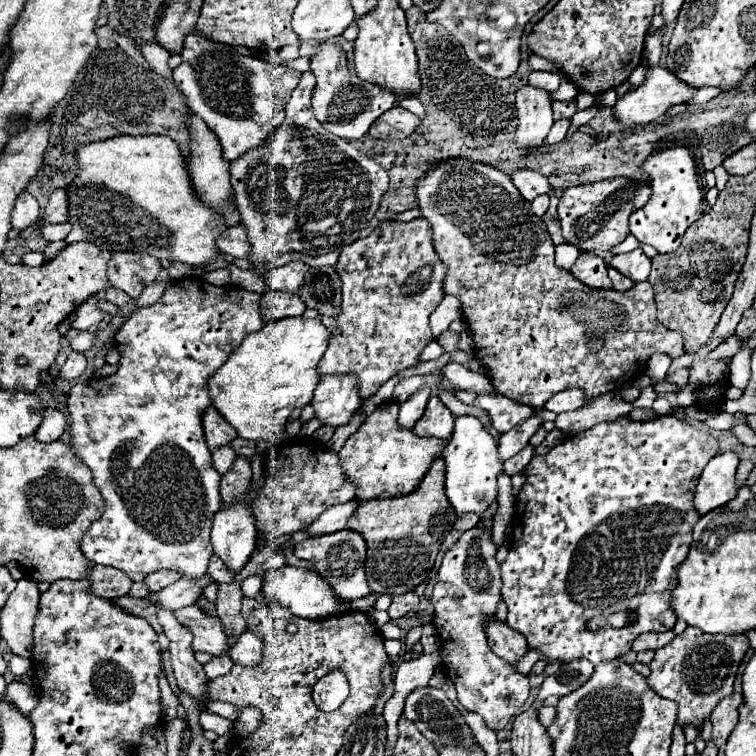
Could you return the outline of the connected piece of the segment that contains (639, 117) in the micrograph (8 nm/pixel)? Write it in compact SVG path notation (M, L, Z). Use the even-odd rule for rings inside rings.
M647 66L647 80L639 88L635 88L635 90L627 92L625 96L621 96L617 100L617 104L613 106L613 110L615 110L615 116L617 116L619 122L623 122L627 126L641 126L641 124L649 124L651 120L663 116L671 106L691 100L695 94L697 94L697 88L683 84L667 68L661 68L661 66L649 68Z

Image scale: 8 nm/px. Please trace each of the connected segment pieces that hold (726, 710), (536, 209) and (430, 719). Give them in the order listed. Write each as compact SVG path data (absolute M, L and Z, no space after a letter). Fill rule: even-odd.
M731 694L721 700L719 706L715 706L715 712L711 712L711 724L713 724L713 742L717 748L721 748L727 742L727 736L737 720L737 708L741 704L741 694Z
M541 194L531 202L531 210L535 216L543 216L549 208L549 194Z
M417 688L413 690L413 694L409 694L407 702L405 702L405 718L409 718L417 728L419 732L429 740L433 742L435 746L463 746L467 750L475 748L477 740L475 740L475 734L473 730L467 726L465 722L465 716L455 708L455 704L451 704L451 700L445 696L443 690L437 690L437 688Z

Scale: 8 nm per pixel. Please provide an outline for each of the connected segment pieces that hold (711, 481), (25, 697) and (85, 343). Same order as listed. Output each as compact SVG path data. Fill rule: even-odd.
M721 452L705 466L693 494L693 506L701 516L733 500L733 496L737 494L737 464L739 456L735 452Z
M13 680L11 684L7 684L7 690L5 690L5 696L1 696L5 702L13 704L19 712L27 714L31 706L35 706L37 702L37 692L29 686L29 684L23 684L23 682L17 682Z
M79 332L73 340L71 340L71 348L77 352L87 352L97 344L97 336L93 332Z

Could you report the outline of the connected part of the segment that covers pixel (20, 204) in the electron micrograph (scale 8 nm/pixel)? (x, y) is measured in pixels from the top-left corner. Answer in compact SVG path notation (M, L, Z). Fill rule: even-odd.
M21 192L13 214L11 214L11 222L15 230L25 230L27 226L33 226L39 218L39 202L29 194L29 192Z

